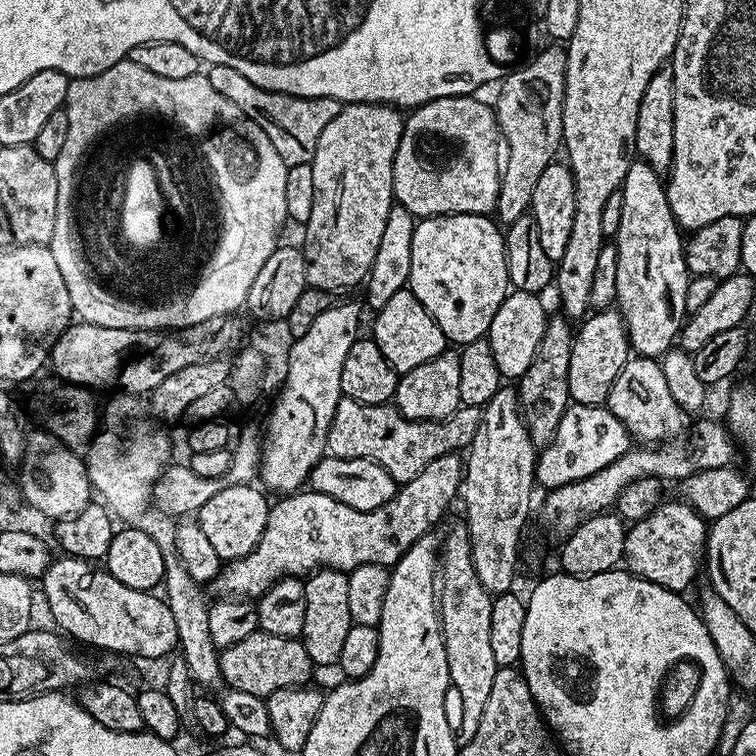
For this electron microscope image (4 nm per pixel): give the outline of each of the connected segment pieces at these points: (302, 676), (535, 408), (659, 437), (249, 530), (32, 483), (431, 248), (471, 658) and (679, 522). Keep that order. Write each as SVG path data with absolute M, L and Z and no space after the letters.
M255 631L232 648L220 652L220 674L230 688L246 690L246 694L268 697L283 688L302 688L309 683L314 665L306 654L303 639L278 638L278 634Z
M549 315L542 342L538 342L538 350L534 350L534 362L530 362L530 370L526 370L526 374L518 381L520 414L537 449L545 448L554 438L558 422L562 422L562 414L566 414L570 403L568 375L573 335L574 328L567 316Z
M634 356L624 364L611 384L606 407L623 422L629 437L640 444L663 443L671 437L670 434L681 435L690 426L689 413L670 395L661 363L653 357Z
M225 483L224 488L218 490L218 494L214 494L214 498L210 498L210 502L200 508L198 523L206 533L210 546L214 546L214 554L218 554L221 561L241 560L250 554L250 550L254 550L254 546L258 546L268 521L270 500L267 498L259 487L252 484Z
M28 432L28 441L24 444L24 457L19 462L18 471L18 487L23 503L28 503L34 511L49 516L49 521L77 516L93 499L94 493L92 484L88 481L85 457L67 448L60 439L49 432Z
M456 213L455 216L429 216L421 219L414 230L414 246L410 250L410 278L408 288L426 306L438 322L442 334L453 345L463 346L487 337L490 322L498 314L498 306L508 297L508 263L504 249L505 233L491 215Z
M459 522L448 532L448 537L442 540L442 551L438 556L438 568L442 573L442 579L438 584L438 607L440 610L440 628L444 631L444 645L446 646L446 658L448 659L448 678L451 687L460 695L460 724L455 729L457 745L468 744L474 734L478 734L478 722L482 722L482 710L486 710L486 698L490 698L490 686L494 686L494 674L496 663L494 654L490 650L490 610L493 597L478 580L478 574L474 572L472 561L472 547L468 537L467 523Z
M665 499L659 508L654 509L650 515L635 521L626 531L626 542L624 543L623 567L634 576L640 576L643 580L654 582L671 592L687 593L687 588L696 580L696 571L701 571L702 561L706 556L706 545L708 542L708 530L710 524L703 516L698 514L686 503L679 499Z

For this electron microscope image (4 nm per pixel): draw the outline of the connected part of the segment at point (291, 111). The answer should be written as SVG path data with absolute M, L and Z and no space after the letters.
M221 64L207 65L206 75L210 86L226 98L226 102L234 102L244 119L254 122L270 138L274 150L282 158L282 162L289 166L294 164L311 164L314 154L318 150L318 138L322 138L322 130L338 118L341 101L329 96L288 96L284 92L268 92L264 88L254 86L250 78L238 74L231 66Z

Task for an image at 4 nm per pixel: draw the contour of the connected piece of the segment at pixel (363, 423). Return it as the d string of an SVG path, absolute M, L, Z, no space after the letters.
M342 398L334 410L334 422L330 422L330 434L328 435L327 455L338 458L362 458L373 460L374 463L382 465L394 478L397 485L410 482L410 478L418 478L434 458L442 458L451 452L459 453L467 449L471 444L474 434L480 429L479 408L459 407L456 412L450 414L444 420L411 420L406 418L391 403L386 404L363 404L353 400Z

